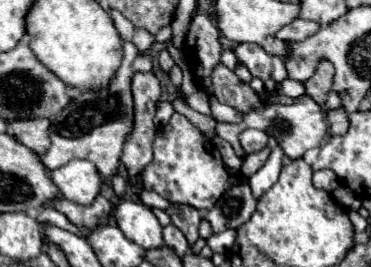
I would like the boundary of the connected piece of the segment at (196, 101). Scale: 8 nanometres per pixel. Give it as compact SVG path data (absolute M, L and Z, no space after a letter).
M198 90L198 92L190 94L190 96L186 96L184 100L186 100L186 104L188 104L188 106L190 106L192 110L198 110L198 112L202 112L202 114L210 116L210 106L208 106L208 94L206 94L204 90Z

